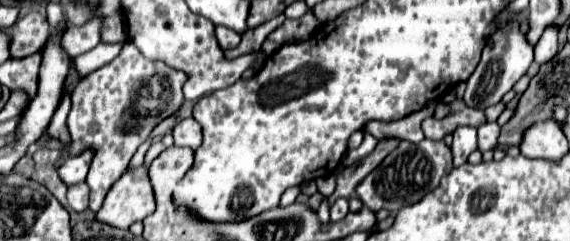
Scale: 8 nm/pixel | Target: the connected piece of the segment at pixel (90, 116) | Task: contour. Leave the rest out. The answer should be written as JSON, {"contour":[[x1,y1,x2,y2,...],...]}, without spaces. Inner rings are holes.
{"contour":[[125,43,119,57,115,57,105,67,89,73,71,93,71,111,67,117,67,127,71,133,73,151,83,151,87,147,97,149,91,169,87,175,87,185,91,187,89,209,97,211,113,187,113,183,123,175,129,165,129,159,137,147,149,137,153,127,179,111,183,103,181,87,187,81,187,75,165,67,165,63,147,61,133,43]]}

